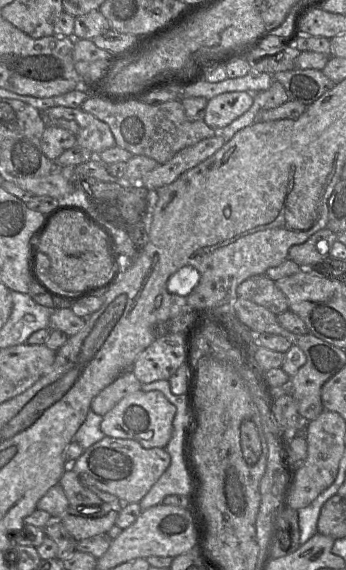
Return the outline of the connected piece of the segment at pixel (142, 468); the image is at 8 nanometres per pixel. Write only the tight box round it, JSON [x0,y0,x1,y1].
[69,436,170,504]

